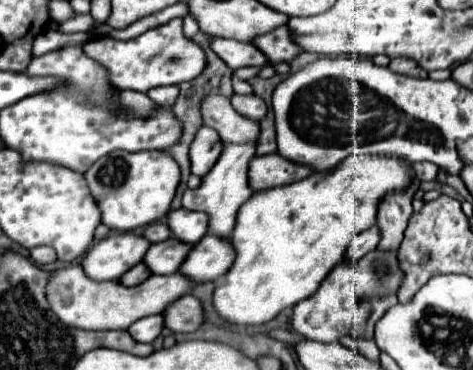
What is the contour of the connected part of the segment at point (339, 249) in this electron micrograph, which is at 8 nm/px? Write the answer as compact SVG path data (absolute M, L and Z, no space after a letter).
M350 155L334 171L312 173L298 183L254 193L238 211L236 229L230 239L236 251L236 259L224 281L214 291L216 313L224 321L234 325L262 325L272 321L280 311L294 307L296 303L314 295L322 279L332 271L336 263L344 259L352 237L364 231L364 227L372 227L376 223L378 201L394 189L408 187L410 179L412 171L410 167L400 163L400 159L386 159L378 155Z

